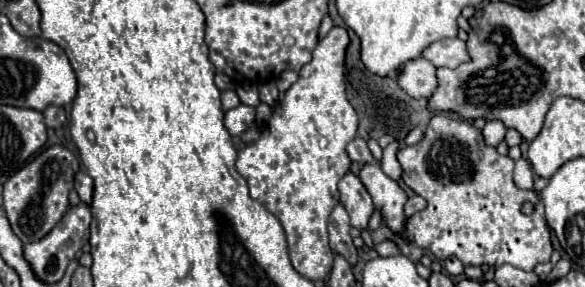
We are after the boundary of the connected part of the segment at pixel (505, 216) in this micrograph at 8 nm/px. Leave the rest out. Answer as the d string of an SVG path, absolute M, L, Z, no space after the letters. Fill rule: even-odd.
M434 114L428 122L424 138L414 144L398 150L398 162L402 164L402 180L422 198L426 198L426 210L414 214L408 220L408 236L424 250L430 250L438 262L444 262L450 256L456 256L464 266L482 266L488 264L498 268L502 264L512 264L520 270L534 270L536 264L548 262L552 254L550 228L544 216L544 204L536 192L520 190L512 182L514 160L510 156L500 156L496 148L488 146L478 130L468 120L456 120L450 116ZM460 170L472 170L470 174L460 176ZM530 200L536 210L526 216L520 206Z

